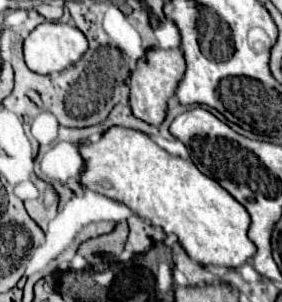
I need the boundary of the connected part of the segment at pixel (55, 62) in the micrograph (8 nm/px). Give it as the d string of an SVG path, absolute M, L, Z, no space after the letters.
M44 22L24 42L26 64L32 72L62 72L88 50L86 36L74 24Z

